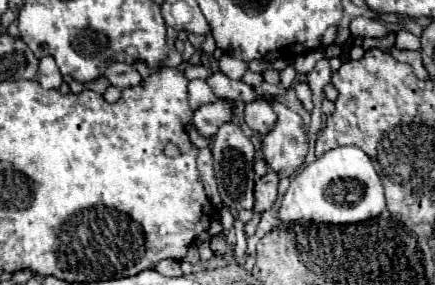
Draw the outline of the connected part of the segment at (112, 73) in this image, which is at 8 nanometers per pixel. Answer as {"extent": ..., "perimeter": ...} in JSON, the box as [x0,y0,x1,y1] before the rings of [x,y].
{"extent":[104,62,142,88],"perimeter":[[[112,62],[112,64],[106,68],[104,76],[110,80],[110,84],[114,84],[114,86],[118,86],[118,88],[136,86],[136,84],[142,80],[140,74],[136,72],[136,68],[130,66],[130,64],[124,64],[124,62]]]}

